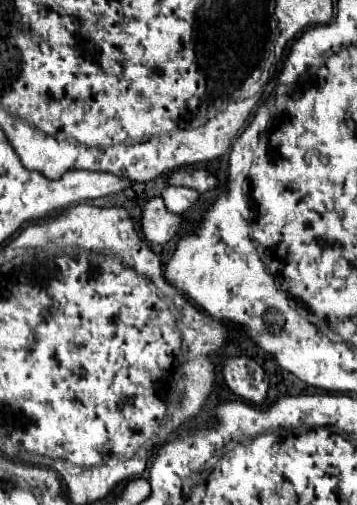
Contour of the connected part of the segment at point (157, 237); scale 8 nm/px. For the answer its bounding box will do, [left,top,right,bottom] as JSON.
[140,197,182,245]

